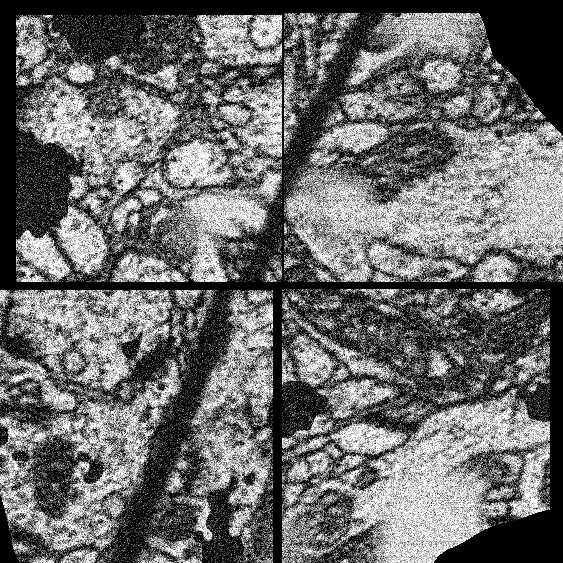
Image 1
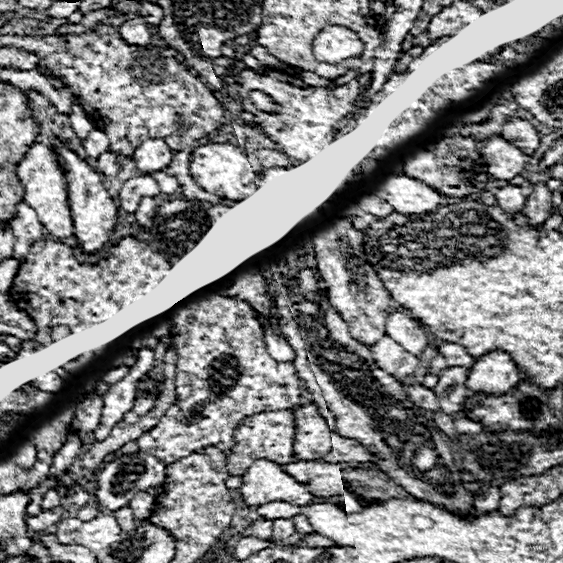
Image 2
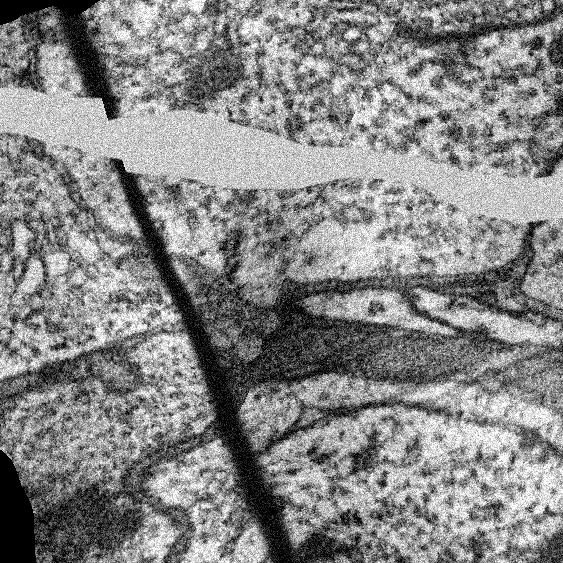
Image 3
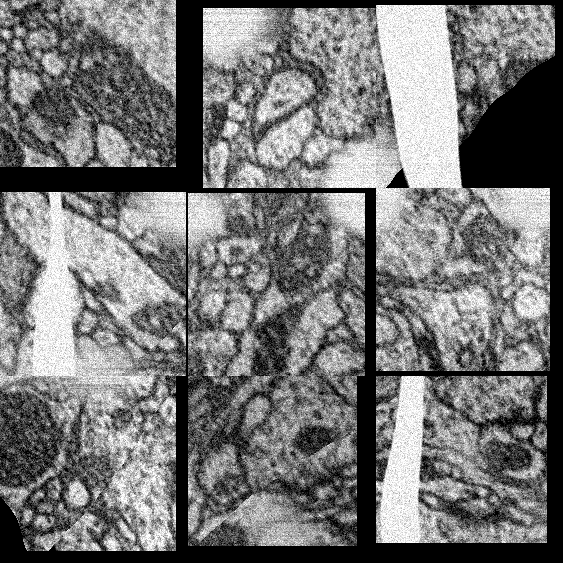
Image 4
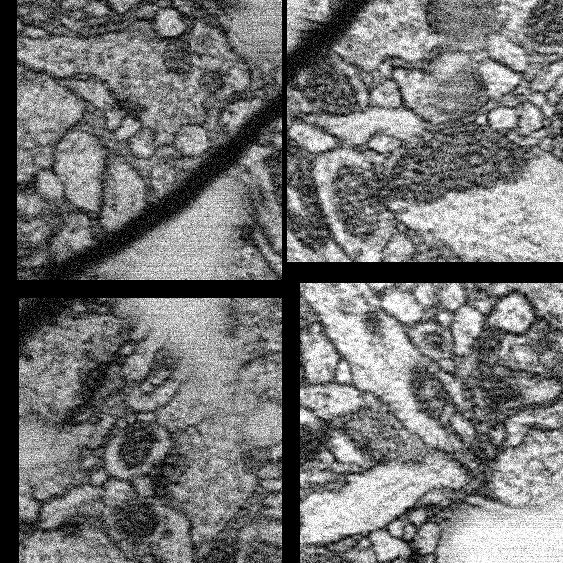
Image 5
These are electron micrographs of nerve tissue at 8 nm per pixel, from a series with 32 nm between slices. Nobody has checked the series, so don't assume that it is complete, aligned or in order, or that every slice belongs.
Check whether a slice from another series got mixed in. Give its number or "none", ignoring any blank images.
3

